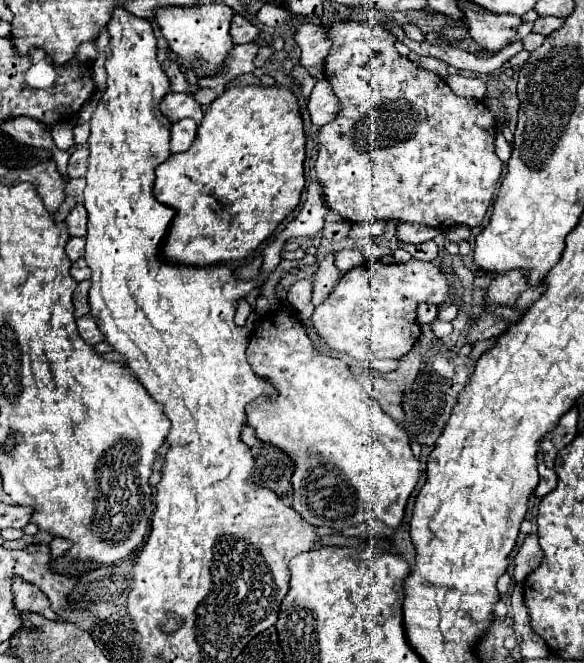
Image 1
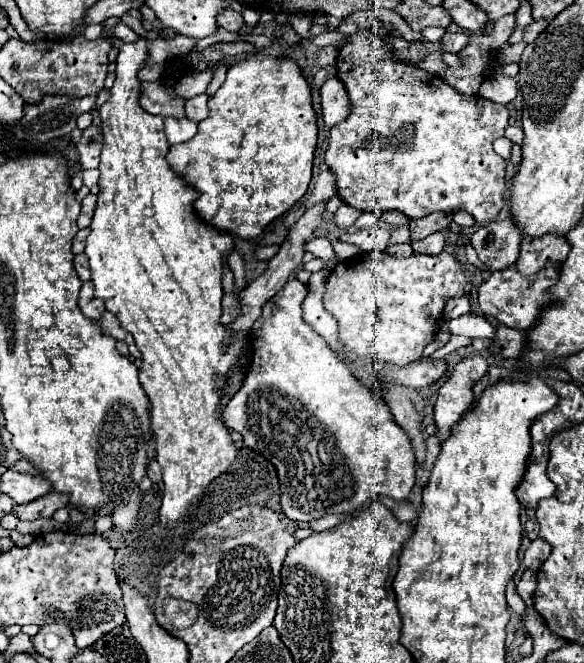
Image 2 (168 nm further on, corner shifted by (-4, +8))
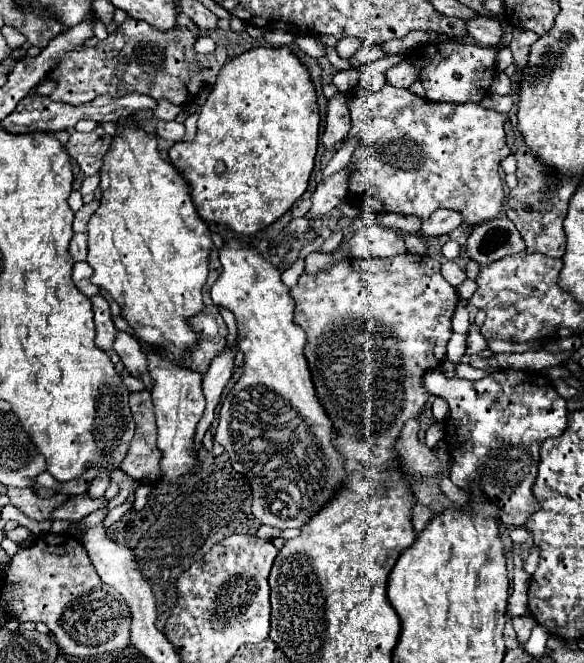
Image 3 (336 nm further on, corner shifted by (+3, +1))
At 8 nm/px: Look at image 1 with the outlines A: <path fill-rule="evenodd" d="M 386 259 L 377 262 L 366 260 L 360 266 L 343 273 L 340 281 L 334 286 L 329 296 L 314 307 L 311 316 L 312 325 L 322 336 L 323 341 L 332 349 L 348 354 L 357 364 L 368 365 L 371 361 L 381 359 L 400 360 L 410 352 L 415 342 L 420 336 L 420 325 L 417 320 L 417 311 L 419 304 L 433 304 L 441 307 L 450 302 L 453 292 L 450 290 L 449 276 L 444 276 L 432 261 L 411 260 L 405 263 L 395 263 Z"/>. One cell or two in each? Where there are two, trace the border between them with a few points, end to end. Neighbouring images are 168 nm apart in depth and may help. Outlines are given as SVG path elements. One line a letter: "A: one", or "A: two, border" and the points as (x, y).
A: one

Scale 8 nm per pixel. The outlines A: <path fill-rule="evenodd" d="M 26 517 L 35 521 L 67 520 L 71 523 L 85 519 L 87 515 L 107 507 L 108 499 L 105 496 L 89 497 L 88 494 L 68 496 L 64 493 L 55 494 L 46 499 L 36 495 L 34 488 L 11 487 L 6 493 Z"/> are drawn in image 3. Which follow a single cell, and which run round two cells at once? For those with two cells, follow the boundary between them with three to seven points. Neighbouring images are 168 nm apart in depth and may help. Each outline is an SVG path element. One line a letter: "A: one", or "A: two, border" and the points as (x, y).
A: two, border (70, 496), (49, 515), (50, 518)

